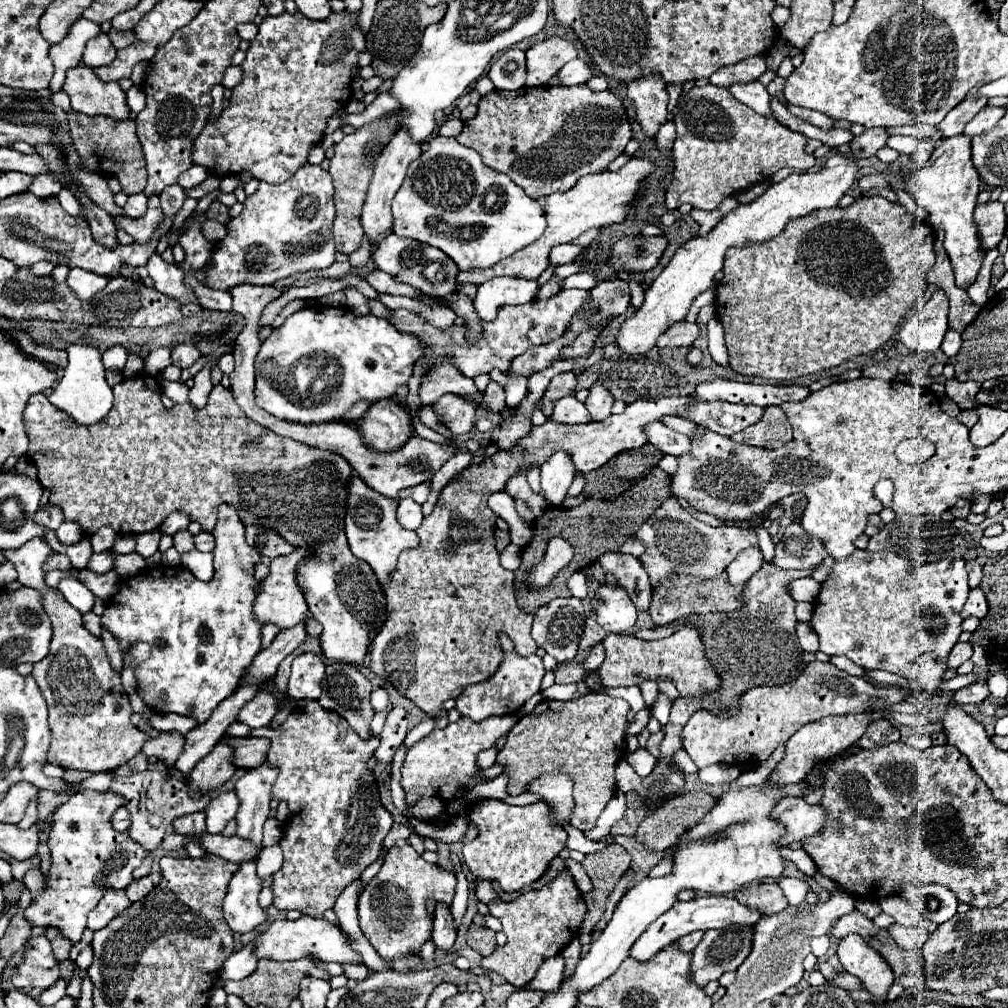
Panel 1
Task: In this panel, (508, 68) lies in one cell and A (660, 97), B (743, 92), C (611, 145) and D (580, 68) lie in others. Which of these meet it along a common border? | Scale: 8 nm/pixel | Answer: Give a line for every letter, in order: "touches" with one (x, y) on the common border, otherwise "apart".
A: apart
B: apart
C: touches (509, 90)
D: apart

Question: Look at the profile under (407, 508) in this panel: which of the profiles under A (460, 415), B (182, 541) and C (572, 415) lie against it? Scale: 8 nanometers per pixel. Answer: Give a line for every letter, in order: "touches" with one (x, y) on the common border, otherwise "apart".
A: apart
B: apart
C: apart

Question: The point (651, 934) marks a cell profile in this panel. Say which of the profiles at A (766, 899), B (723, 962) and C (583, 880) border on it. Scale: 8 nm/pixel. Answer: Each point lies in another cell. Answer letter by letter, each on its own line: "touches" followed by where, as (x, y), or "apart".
A: touches (746, 905)
B: touches (729, 925)
C: apart

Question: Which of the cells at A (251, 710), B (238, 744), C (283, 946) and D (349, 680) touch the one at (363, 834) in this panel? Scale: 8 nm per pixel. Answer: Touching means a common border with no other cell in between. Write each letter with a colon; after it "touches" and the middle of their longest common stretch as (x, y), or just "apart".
A: touches (261, 726)
B: touches (269, 744)
C: touches (311, 916)
D: touches (348, 723)

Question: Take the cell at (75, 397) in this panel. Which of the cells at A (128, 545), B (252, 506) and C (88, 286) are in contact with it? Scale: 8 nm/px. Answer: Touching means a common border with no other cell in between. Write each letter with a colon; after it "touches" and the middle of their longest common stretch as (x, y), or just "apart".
A: apart
B: touches (79, 422)
C: apart

